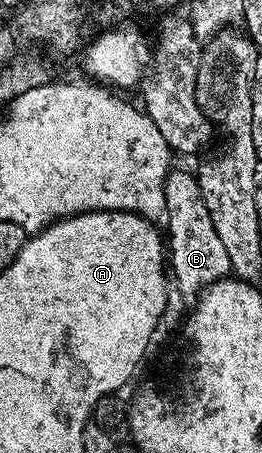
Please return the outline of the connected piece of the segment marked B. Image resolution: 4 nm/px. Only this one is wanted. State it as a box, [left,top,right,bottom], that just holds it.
[164,168,232,299]

